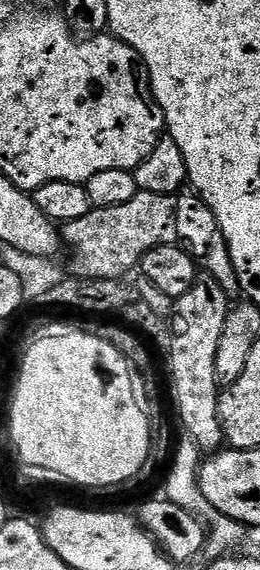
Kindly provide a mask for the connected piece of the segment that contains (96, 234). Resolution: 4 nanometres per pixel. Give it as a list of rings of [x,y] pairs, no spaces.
[[[139,192],[128,204],[116,204],[116,208],[90,209],[88,216],[65,223],[60,238],[70,249],[73,273],[79,278],[125,279],[130,269],[137,267],[152,248],[173,246],[179,241],[179,199],[172,194]]]

